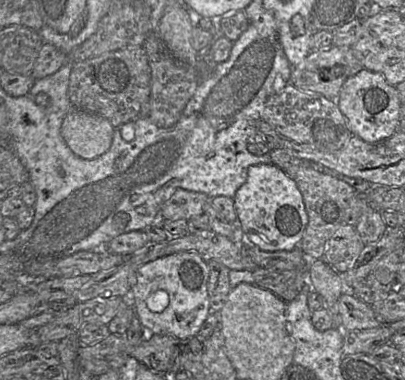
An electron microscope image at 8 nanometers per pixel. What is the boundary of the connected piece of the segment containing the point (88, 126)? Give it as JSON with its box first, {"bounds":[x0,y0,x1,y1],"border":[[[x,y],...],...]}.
{"bounds":[60,109,114,160],"border":[[[72,109],[65,116],[60,132],[75,155],[92,160],[108,151],[114,127],[101,116]]]}

